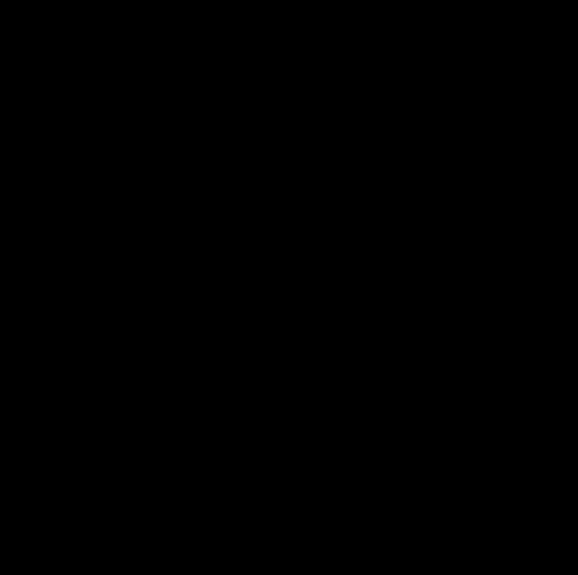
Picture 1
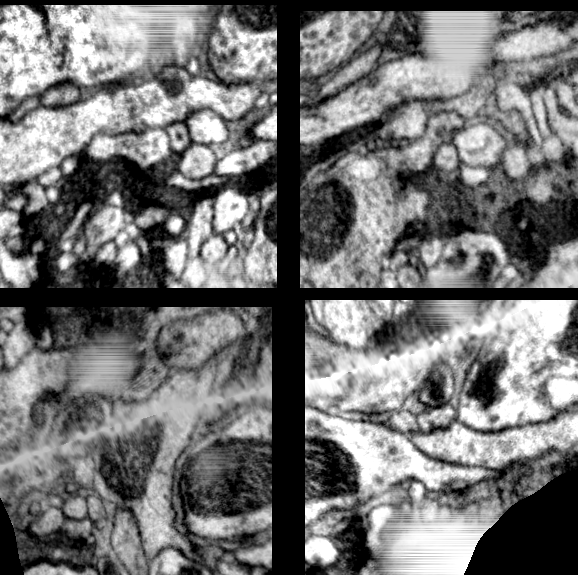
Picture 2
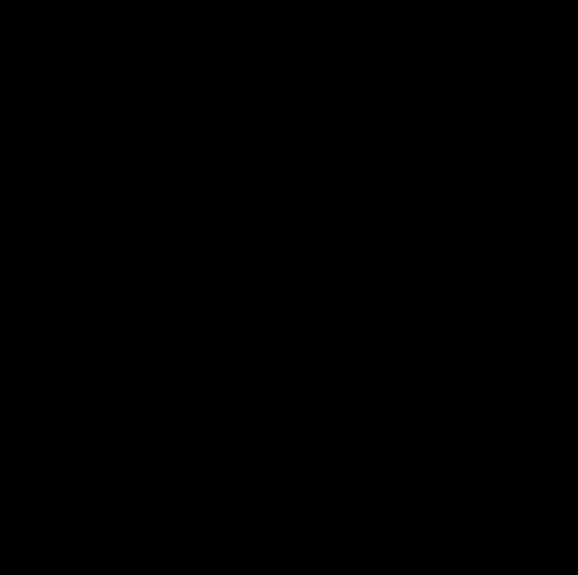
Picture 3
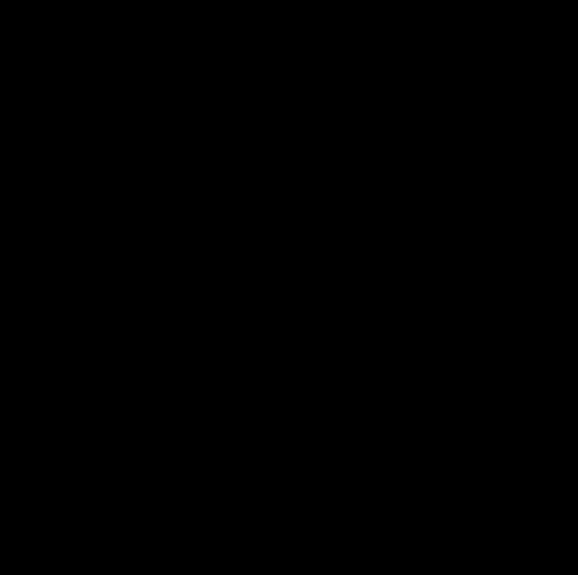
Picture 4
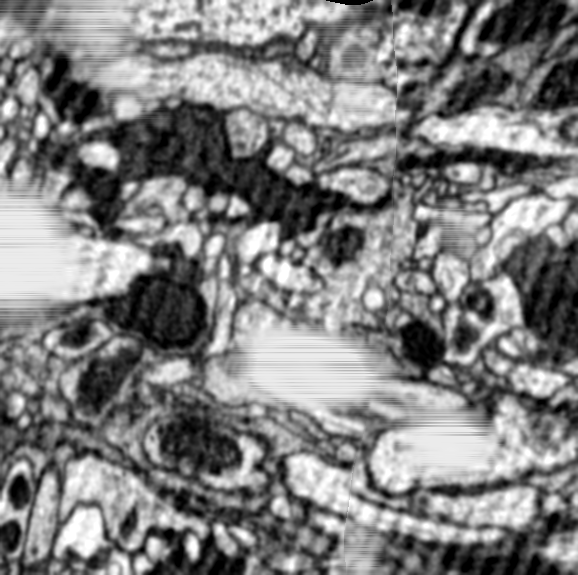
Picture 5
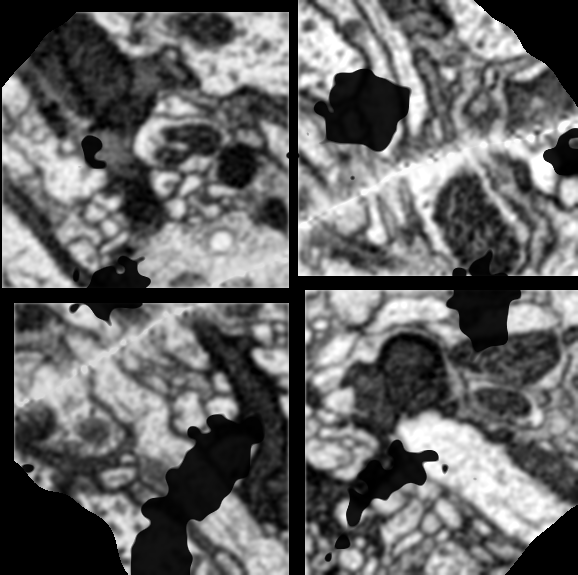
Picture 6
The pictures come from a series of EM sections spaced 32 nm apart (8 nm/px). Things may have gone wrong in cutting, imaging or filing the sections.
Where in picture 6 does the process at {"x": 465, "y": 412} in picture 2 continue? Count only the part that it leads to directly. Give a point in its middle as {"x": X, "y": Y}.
{"x": 231, "y": 39}

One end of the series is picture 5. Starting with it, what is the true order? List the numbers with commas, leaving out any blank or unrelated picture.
5, 6, 2

